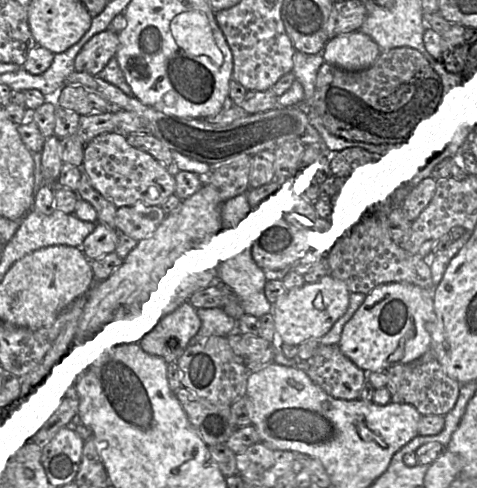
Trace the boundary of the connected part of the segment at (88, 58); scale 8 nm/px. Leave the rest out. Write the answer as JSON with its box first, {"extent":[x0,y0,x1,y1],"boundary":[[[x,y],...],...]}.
{"extent":[75,29,118,75],"boundary":[[[110,29],[95,34],[76,55],[75,71],[97,75],[115,56],[118,45],[118,33]]]}

